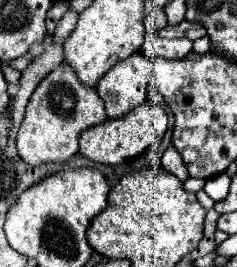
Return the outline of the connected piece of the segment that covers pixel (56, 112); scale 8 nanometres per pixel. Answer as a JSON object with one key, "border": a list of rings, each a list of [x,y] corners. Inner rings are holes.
{"border":[[[63,62],[41,80],[27,104],[23,124],[17,132],[19,156],[29,164],[65,162],[77,152],[77,140],[81,130],[95,126],[105,118],[105,104],[97,90],[81,84],[75,70]]]}

